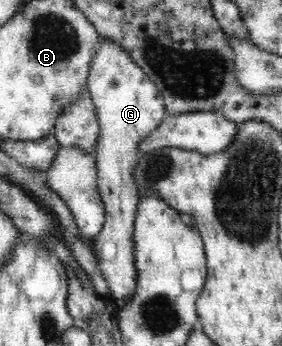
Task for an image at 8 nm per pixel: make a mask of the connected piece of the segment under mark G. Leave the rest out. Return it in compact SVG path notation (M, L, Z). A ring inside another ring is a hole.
M101 37L98 47L86 79L100 127L94 153L97 168L95 180L105 213L103 229L94 238L93 253L103 278L108 282L109 297L121 311L133 299L137 287L133 232L140 193L133 169L141 155L139 143L159 127L166 111L161 92L143 68L123 50L123 46Z

